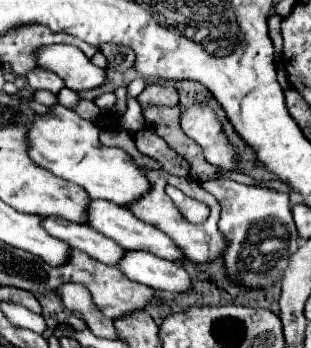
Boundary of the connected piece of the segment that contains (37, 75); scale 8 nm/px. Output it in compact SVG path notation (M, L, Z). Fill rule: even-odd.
M39 66L27 74L27 80L29 80L29 86L33 90L43 90L45 88L45 90L51 90L55 94L65 86L65 82L55 72L39 68Z

